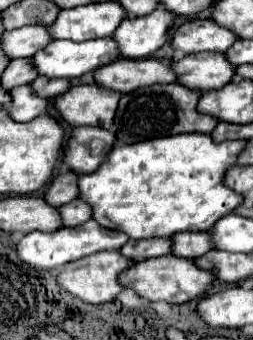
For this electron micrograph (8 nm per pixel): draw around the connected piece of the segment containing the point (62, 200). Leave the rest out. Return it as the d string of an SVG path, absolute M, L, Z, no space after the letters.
M66 171L66 173L58 175L58 177L52 181L52 185L50 185L50 189L46 191L46 197L44 197L44 199L46 199L48 203L52 203L52 205L62 207L62 205L78 199L78 195L80 195L80 189L78 189L78 173Z

